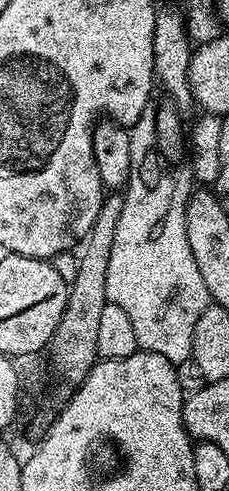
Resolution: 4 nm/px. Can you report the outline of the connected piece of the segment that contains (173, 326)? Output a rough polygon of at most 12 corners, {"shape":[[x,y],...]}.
{"shape":[[156,115],[132,165],[104,289],[141,350],[182,365],[211,302],[186,232],[191,168]]}

